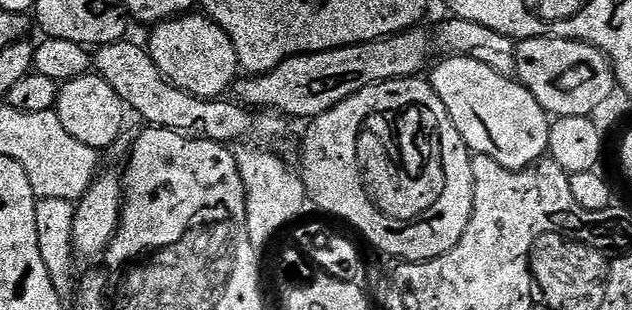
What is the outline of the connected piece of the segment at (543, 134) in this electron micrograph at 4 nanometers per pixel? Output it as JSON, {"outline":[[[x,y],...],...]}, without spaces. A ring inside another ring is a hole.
{"outline":[[[456,57],[440,59],[427,81],[443,100],[459,136],[473,154],[491,156],[508,170],[522,170],[548,155],[550,115],[529,89],[512,77],[479,64],[479,60]]]}

